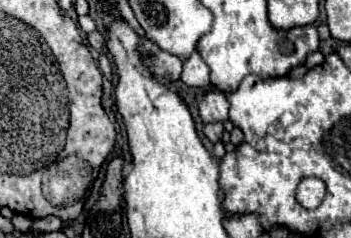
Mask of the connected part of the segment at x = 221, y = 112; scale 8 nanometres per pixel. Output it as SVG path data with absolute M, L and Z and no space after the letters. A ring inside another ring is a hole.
M210 89L198 105L202 123L214 123L214 121L222 123L222 121L226 121L228 109L230 109L230 103L228 103L226 95L222 91L216 91L216 89Z

